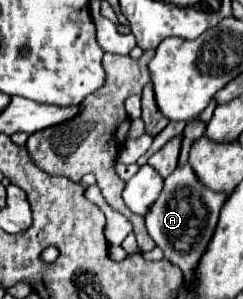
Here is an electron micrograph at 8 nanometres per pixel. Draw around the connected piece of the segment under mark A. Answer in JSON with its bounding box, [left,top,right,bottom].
[145,165,227,277]

